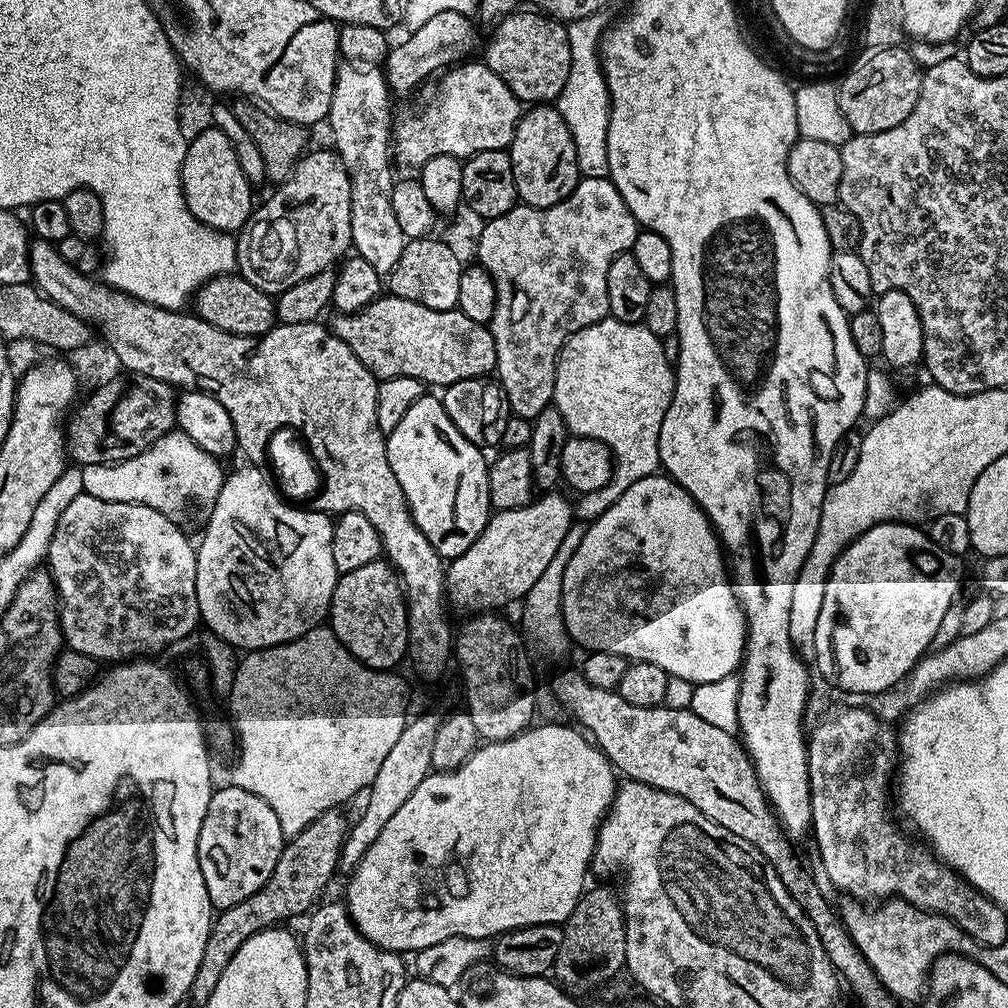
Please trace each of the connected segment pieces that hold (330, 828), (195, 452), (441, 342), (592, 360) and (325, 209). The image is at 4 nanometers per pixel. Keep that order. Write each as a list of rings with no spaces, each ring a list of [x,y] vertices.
[[[333,810],[318,814],[318,818],[314,818],[314,822],[310,822],[310,826],[306,826],[306,830],[302,830],[285,843],[282,854],[278,858],[278,866],[274,866],[274,874],[270,874],[267,882],[258,890],[254,890],[254,894],[250,894],[250,898],[242,898],[242,902],[223,909],[213,919],[212,929],[206,938],[206,950],[203,952],[202,962],[198,966],[198,974],[194,974],[190,993],[191,999],[197,1000],[197,1005],[203,1006],[210,998],[210,994],[214,994],[214,986],[218,986],[218,978],[222,978],[222,970],[226,970],[226,966],[230,966],[230,958],[234,958],[234,954],[238,954],[238,950],[242,946],[242,942],[246,942],[246,938],[258,934],[264,928],[288,922],[284,920],[292,920],[295,916],[300,915],[303,917],[305,914],[311,913],[321,903],[320,895],[323,894],[324,887],[331,882],[332,875],[337,875],[340,851],[344,845],[344,839],[348,837],[350,820],[342,813],[343,811]]]
[[[179,430],[167,432],[158,442],[154,442],[142,454],[134,458],[126,458],[117,464],[86,464],[80,468],[82,474],[83,492],[94,498],[102,498],[102,502],[130,502],[131,504],[145,504],[162,514],[175,517],[176,512],[183,510],[187,504],[197,504],[203,510],[210,510],[218,498],[218,490],[222,490],[225,469],[220,469],[221,461],[211,456],[202,446],[190,442],[187,434]]]
[[[382,294],[362,310],[341,312],[333,317],[332,324],[330,323],[331,332],[342,342],[346,342],[346,346],[350,346],[362,365],[369,368],[380,380],[405,376],[418,378],[426,386],[447,386],[466,378],[488,376],[496,367],[496,347],[491,327],[466,318],[466,314],[456,308],[430,310],[430,306],[422,306],[418,302],[410,302],[391,294]]]
[[[607,316],[598,323],[583,327],[565,342],[556,360],[553,407],[562,414],[571,435],[594,438],[613,454],[611,482],[601,490],[581,493],[573,503],[573,517],[579,523],[589,524],[597,520],[630,486],[659,471],[658,435],[675,392],[675,367],[666,359],[662,338],[643,324],[618,322]]]
[[[335,151],[311,152],[300,157],[291,178],[253,211],[251,220],[236,236],[238,274],[250,286],[269,294],[278,294],[323,268],[332,268],[352,248],[352,179]]]

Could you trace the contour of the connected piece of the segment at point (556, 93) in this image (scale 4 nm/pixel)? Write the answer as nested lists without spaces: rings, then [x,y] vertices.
[[[517,10],[499,21],[482,58],[521,103],[549,103],[560,96],[569,78],[573,64],[569,34],[565,23],[545,13],[531,11]]]

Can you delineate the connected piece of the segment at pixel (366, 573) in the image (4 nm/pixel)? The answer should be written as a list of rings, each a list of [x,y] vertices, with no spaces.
[[[387,559],[366,562],[366,566],[358,566],[358,570],[345,572],[337,579],[332,595],[330,627],[348,653],[355,660],[361,660],[367,668],[392,670],[397,667],[399,660],[405,659],[408,651],[408,605],[404,602],[404,586],[400,577]]]

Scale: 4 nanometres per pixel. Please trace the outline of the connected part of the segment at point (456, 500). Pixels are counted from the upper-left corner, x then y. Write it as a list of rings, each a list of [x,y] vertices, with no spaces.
[[[425,394],[406,410],[402,422],[386,436],[386,454],[414,522],[445,561],[457,560],[488,525],[492,499],[488,493],[489,461],[474,442],[462,438],[450,422],[439,395]]]

